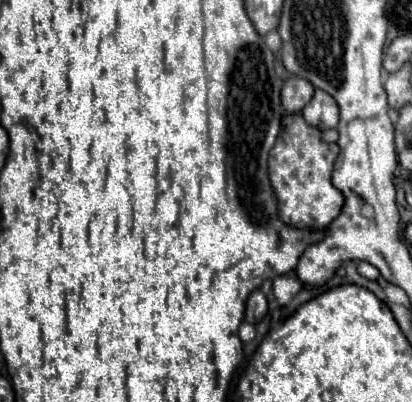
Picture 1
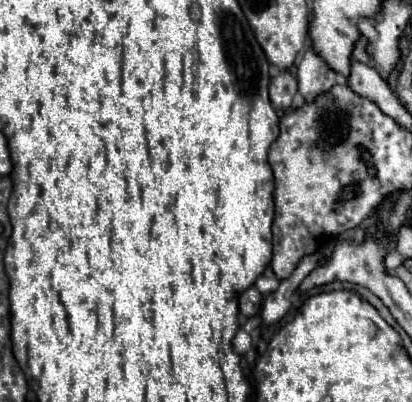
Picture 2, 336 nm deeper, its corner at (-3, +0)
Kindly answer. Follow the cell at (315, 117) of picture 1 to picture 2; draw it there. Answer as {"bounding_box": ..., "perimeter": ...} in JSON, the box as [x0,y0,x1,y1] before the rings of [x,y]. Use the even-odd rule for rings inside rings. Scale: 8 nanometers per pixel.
{"bounding_box":[298,48,336,102],"perimeter":[[[308,48],[298,66],[298,92],[306,102],[310,102],[316,100],[316,96],[320,96],[322,92],[328,92],[334,84],[336,72],[330,70],[324,60],[312,52],[312,48]]]}

